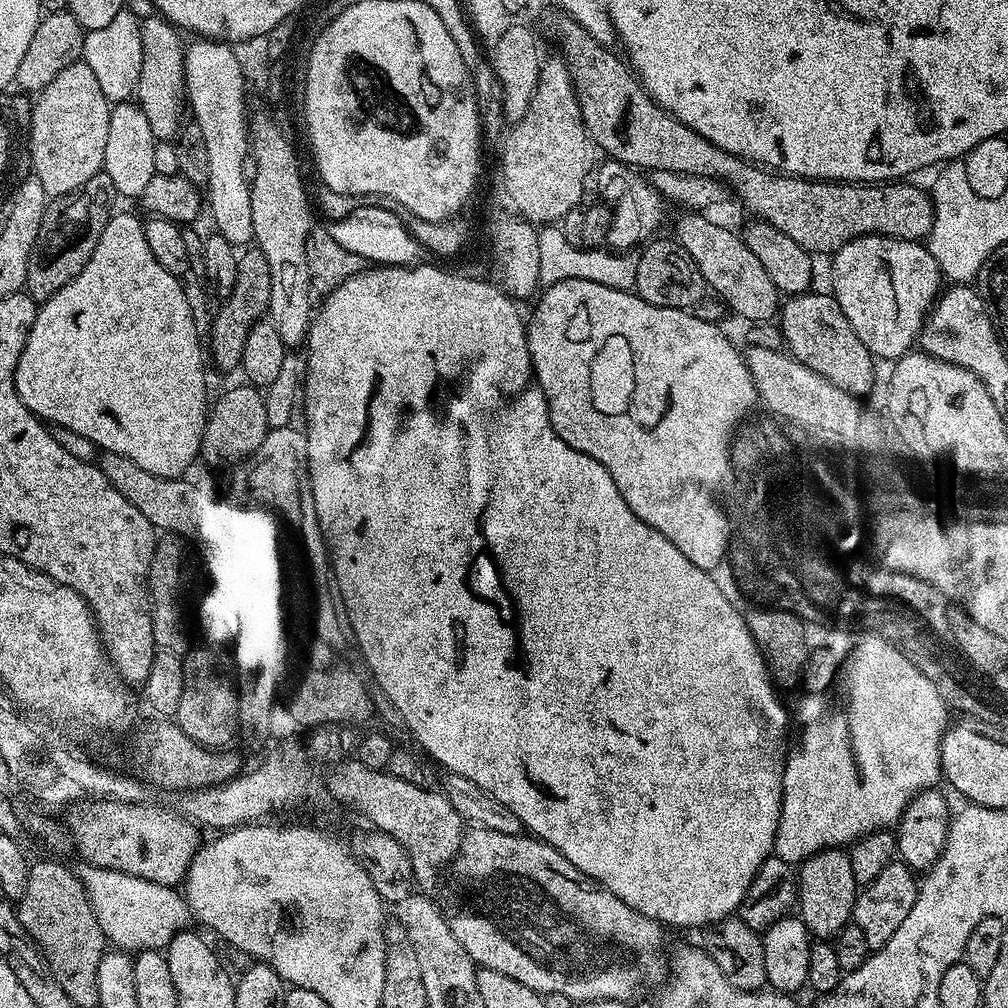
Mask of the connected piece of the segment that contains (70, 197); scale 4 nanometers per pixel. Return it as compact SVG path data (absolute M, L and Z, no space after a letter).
M101 170L78 190L55 197L49 203L44 210L42 226L38 230L30 262L26 266L24 288L33 300L48 300L54 294L58 294L62 286L66 286L71 280L78 278L78 274L82 274L82 266L90 262L90 254L94 254L94 246L98 246L102 230L106 230L106 222L114 214L112 203L115 200L118 200L116 188Z

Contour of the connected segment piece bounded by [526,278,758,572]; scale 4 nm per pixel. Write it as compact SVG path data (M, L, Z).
M582 278L554 282L547 285L543 291L539 293L540 301L537 302L532 317L527 317L526 327L532 374L548 403L552 429L556 431L558 438L562 438L562 442L566 442L566 446L582 454L590 454L594 462L602 462L602 466L606 466L610 478L614 478L614 486L618 486L618 494L626 498L626 506L630 506L630 510L634 510L634 514L638 514L638 518L642 518L646 526L654 526L658 534L674 542L674 546L678 546L678 550L682 550L682 554L686 554L686 558L690 558L690 562L694 562L694 566L698 566L703 572L716 570L720 563L725 563L730 547L730 516L724 508L724 512L720 509L716 495L724 483L733 479L732 446L737 435L736 427L739 426L740 419L758 404L756 387L748 369L747 359L719 332L717 325L701 320L692 310L654 306L637 296L635 291L614 290L610 286L586 282Z

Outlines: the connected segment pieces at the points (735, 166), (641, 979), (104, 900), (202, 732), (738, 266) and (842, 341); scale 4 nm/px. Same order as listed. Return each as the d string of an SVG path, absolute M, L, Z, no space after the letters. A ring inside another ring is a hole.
M556 14L552 20L552 36L556 39L556 44L559 55L566 62L566 66L570 70L572 85L575 88L576 97L579 100L579 106L582 110L582 118L584 129L588 132L589 141L596 145L604 152L609 159L618 161L620 164L625 164L628 167L651 172L654 169L658 170L674 170L678 174L698 174L699 176L709 176L715 180L720 180L723 184L727 184L729 188L735 191L741 205L745 209L752 211L751 215L758 220L765 220L768 224L773 224L778 230L782 230L782 234L786 234L789 238L794 238L794 242L798 242L798 246L802 246L810 254L816 252L828 252L827 254L835 254L839 248L844 246L846 242L856 240L859 236L893 236L896 240L914 240L917 242L923 241L927 237L928 231L932 229L932 197L927 191L924 192L916 184L908 184L912 182L877 182L874 184L866 184L863 182L837 182L835 180L810 180L802 176L789 176L787 174L777 174L772 170L765 170L763 167L757 166L741 157L730 154L726 150L722 150L718 146L714 146L706 138L702 138L702 134L698 134L694 130L690 130L690 126L681 123L680 120L674 119L671 115L660 108L653 102L652 97L645 91L639 79L633 74L629 65L623 59L620 60L612 53L613 49L609 45L598 42L594 38L590 38L590 34L586 34L586 30L582 30L582 26L578 26L578 22L574 22L569 16Z
M472 826L464 833L464 840L460 843L458 858L450 865L452 877L448 880L448 885L444 888L444 902L442 901L442 911L447 917L448 924L454 932L454 937L458 938L466 954L473 960L474 964L480 968L498 970L498 974L506 974L506 978L514 978L514 982L522 982L522 986L530 986L530 990L547 994L566 994L574 1002L587 1002L589 1000L622 1000L631 1002L644 984L658 984L664 978L670 968L669 957L664 957L664 932L665 925L659 924L657 920L646 918L638 914L622 898L618 898L611 890L605 888L603 884L582 874L582 870L574 867L557 848L552 848L543 840L536 839L531 834L502 834L498 830L486 829L483 826Z
M79 863L76 877L87 892L87 900L94 910L98 926L102 927L105 941L115 949L135 954L140 951L161 951L193 921L183 895L171 885L150 882L124 872L93 864ZM113 943L113 944L112 944Z
M212 648L191 649L184 666L184 689L182 702L178 702L178 710L174 722L186 734L204 748L223 749L232 739L237 739L238 702L236 686L231 675L224 673L222 665L216 661L216 652Z
M684 214L676 224L675 239L694 258L698 270L702 270L705 285L717 297L727 304L727 307L737 312L747 322L768 322L777 315L778 293L774 282L770 282L770 274L754 258L750 246L733 229L714 226L703 214Z
M816 291L801 292L783 301L778 312L783 347L788 355L802 362L802 366L810 366L814 374L822 374L822 378L838 386L838 390L864 398L876 380L877 361L872 352L862 346L862 338L854 334L854 326L846 322L846 314L842 314L842 306L838 306L836 297L827 291Z

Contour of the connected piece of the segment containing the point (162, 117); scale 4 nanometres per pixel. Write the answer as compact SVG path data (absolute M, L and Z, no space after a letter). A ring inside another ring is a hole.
M159 14L141 19L140 30L144 57L142 58L141 77L138 78L134 96L143 113L146 114L150 129L157 141L168 142L179 131L182 117L186 112L186 89L184 87L186 44L185 41L180 41L181 33Z

